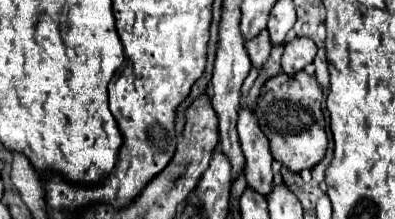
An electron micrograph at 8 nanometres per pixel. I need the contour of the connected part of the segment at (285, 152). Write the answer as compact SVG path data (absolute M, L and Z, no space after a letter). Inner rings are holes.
M293 38L291 42L287 42L283 52L285 74L281 72L265 82L255 108L259 128L269 140L273 158L291 172L301 172L303 168L311 170L317 162L323 160L327 150L325 118L321 112L321 86L315 76L303 72L303 68L313 62L315 54L317 46L311 38Z

